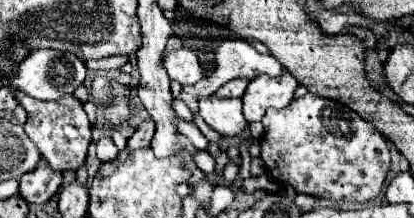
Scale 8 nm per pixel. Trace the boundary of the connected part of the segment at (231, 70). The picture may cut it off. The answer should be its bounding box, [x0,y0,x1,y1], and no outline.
[209,39,281,85]

